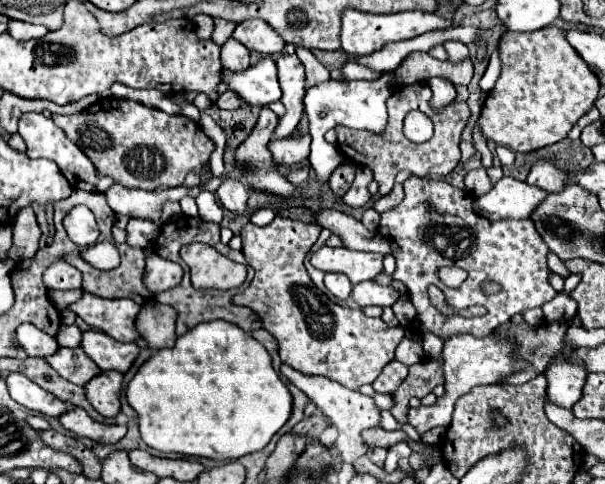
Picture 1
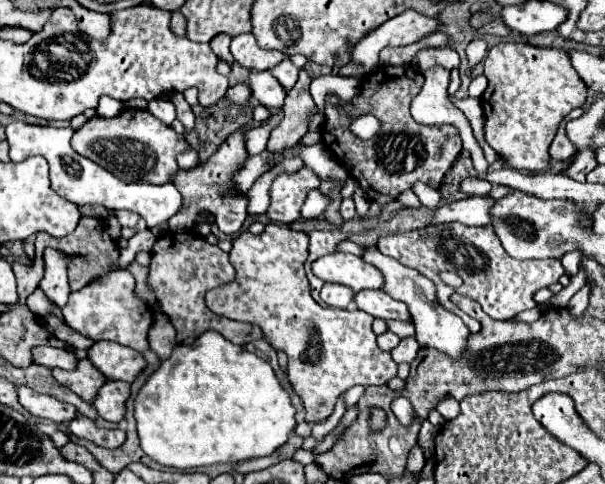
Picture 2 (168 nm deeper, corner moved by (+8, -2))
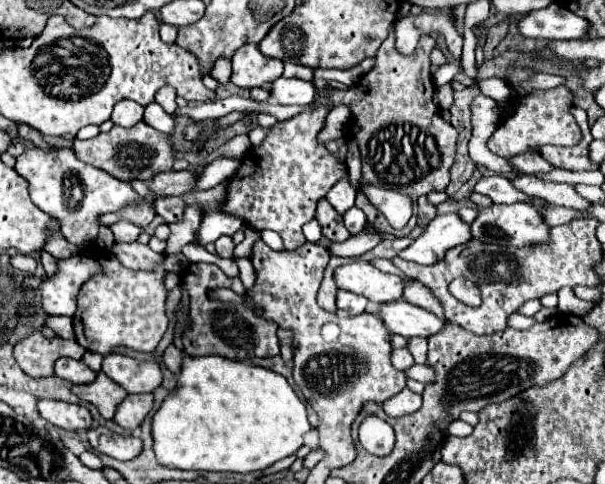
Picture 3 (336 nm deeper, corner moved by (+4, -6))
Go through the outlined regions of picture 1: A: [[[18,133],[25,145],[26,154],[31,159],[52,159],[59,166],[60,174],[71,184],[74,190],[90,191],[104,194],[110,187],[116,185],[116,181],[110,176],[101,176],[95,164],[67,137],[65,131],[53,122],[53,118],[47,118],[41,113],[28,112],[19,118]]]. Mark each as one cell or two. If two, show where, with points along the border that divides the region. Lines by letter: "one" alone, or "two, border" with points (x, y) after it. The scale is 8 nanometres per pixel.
A: one

